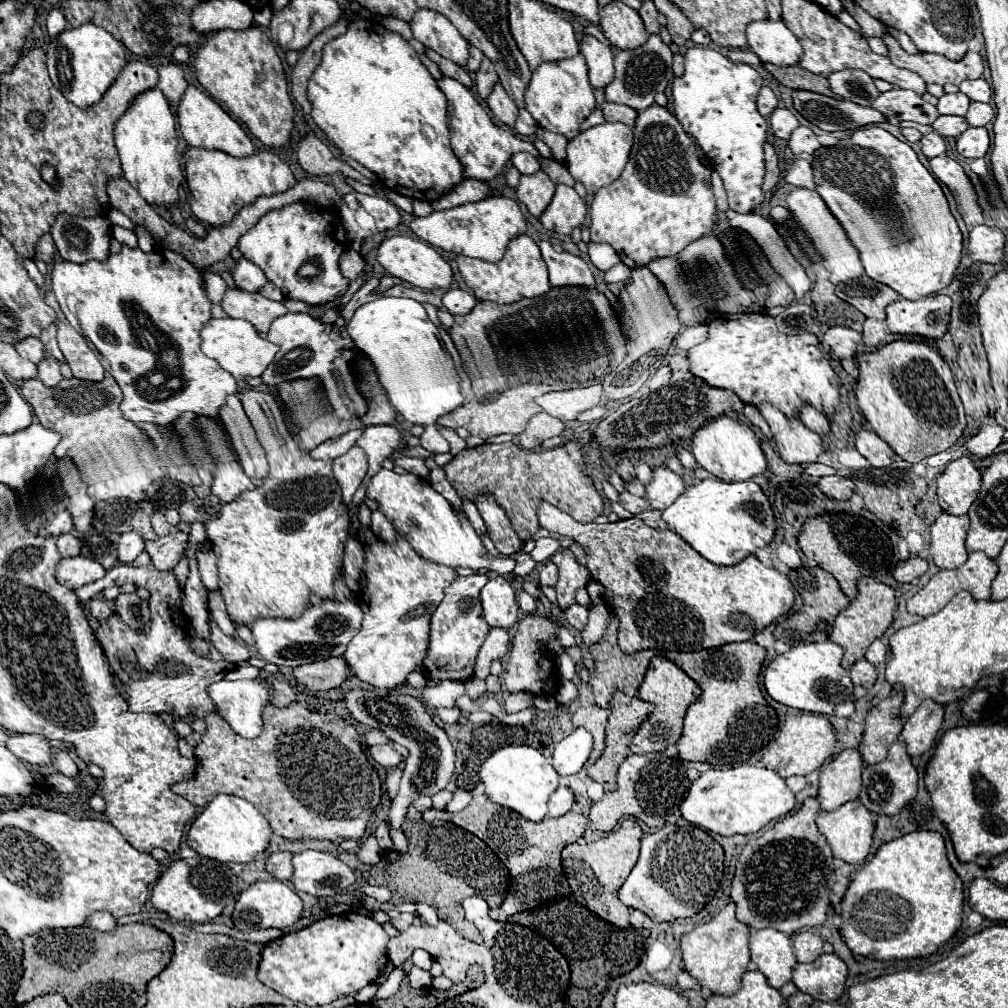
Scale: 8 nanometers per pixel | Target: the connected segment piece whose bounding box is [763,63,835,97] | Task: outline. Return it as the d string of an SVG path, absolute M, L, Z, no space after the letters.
M771 63L763 65L781 85L789 87L789 89L807 89L807 91L815 91L821 95L829 95L835 97L835 93L831 91L827 79L823 75L815 75L809 73L807 69L803 69L801 65L789 65L789 67L777 67Z

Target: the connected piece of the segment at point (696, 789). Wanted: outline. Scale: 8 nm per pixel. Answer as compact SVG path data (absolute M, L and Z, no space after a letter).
M739 765L731 769L709 769L689 789L687 799L681 803L681 815L685 821L713 831L717 835L753 835L771 821L789 815L795 807L795 795L785 785L783 777L765 767Z

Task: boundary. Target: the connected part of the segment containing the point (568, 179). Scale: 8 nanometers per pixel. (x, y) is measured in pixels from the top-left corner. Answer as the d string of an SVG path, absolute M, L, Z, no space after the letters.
M539 157L537 161L541 163L541 169L549 175L549 179L553 183L563 183L563 185L569 185L569 187L575 185L575 179L571 177L571 173L567 171L565 165L561 165L561 163L553 161L553 159L547 159L547 157Z

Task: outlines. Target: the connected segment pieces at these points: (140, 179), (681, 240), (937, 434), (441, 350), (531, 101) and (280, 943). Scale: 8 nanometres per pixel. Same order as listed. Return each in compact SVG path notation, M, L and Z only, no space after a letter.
M147 89L131 101L129 109L115 123L115 147L123 165L123 177L149 205L171 205L179 199L179 183L183 175L177 153L175 117L161 89Z
M651 105L641 111L635 123L635 143L619 179L611 185L599 189L591 203L591 241L609 243L621 261L631 267L645 267L653 259L677 257L689 243L707 235L717 217L715 217L715 197L709 183L709 169L701 165L697 157L695 141L683 131L681 123L665 107Z
M897 339L889 345L879 347L877 351L869 353L857 353L855 355L859 377L855 387L855 397L861 413L873 427L873 431L891 445L891 449L909 463L919 463L929 455L935 455L939 451L949 449L965 429L965 413L961 399L957 395L953 375L949 371L949 365L945 359L927 343L923 341L905 341Z
M379 297L361 305L347 333L371 359L391 405L413 425L431 427L445 413L463 403L463 393L453 375L451 359L439 339L439 329L427 319L421 303L405 297Z
M579 53L567 61L549 61L541 63L525 89L525 109L533 115L541 129L563 135L567 141L575 139L581 133L581 123L595 109L593 87L587 77L585 57Z
M355 911L329 915L301 931L267 943L261 951L257 979L295 1003L321 1007L373 983L387 965L387 941L389 935L369 915Z

